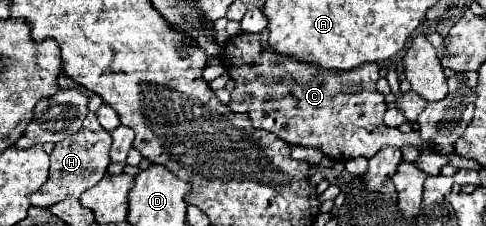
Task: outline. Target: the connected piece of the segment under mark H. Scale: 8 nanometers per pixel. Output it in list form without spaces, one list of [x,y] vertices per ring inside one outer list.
[[[81,129],[77,131],[75,135],[69,135],[67,139],[55,143],[53,151],[51,151],[51,167],[49,167],[49,179],[45,181],[45,185],[35,191],[29,199],[31,199],[31,205],[39,205],[43,209],[63,201],[65,197],[79,197],[85,189],[97,185],[103,175],[107,173],[107,167],[111,163],[109,159],[109,147],[111,147],[111,135],[107,131],[87,131],[87,129]]]

